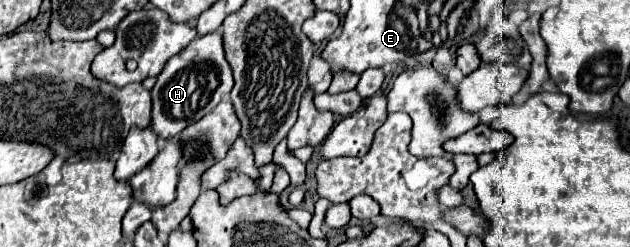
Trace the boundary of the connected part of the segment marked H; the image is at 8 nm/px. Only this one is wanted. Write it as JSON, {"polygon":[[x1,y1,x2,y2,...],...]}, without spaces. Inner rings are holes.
{"polygon":[[212,32,208,36,194,38,174,60,168,60,152,94,152,128,186,128,190,122,200,120,212,112,224,94,232,90,232,72,222,52,222,34],[202,104,202,106,200,106]]}

